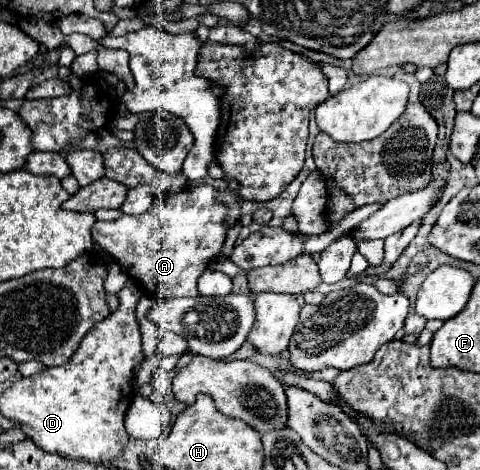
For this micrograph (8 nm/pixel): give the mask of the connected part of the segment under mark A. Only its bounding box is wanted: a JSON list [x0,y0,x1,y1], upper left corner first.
[93,186,229,298]

